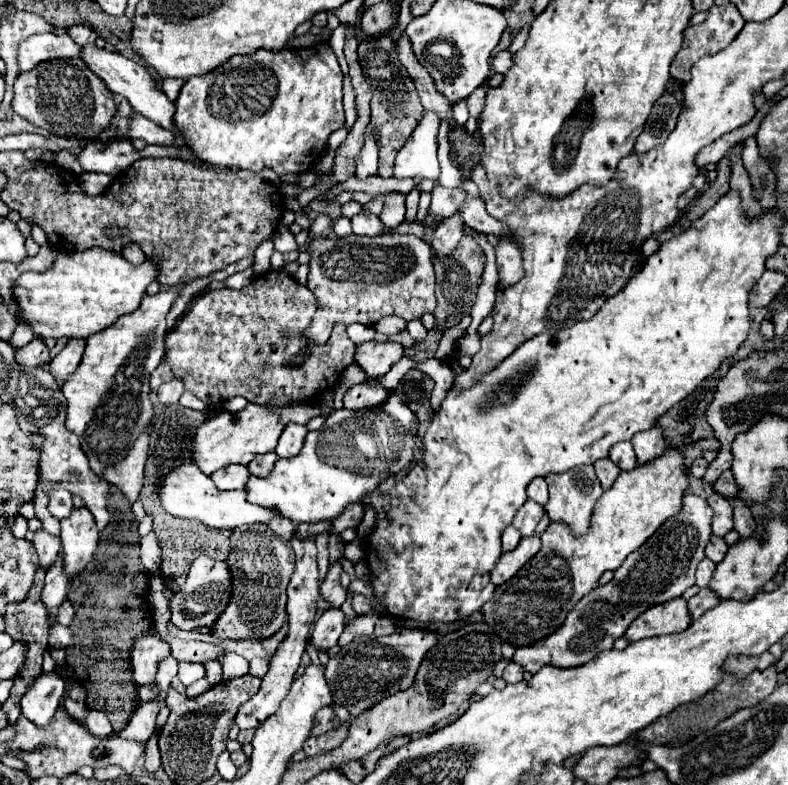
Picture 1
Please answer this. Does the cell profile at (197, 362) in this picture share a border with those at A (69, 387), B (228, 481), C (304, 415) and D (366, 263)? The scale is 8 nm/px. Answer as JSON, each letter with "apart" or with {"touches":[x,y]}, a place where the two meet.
{"A":{"touches":[164,345]},"B":"apart","C":{"touches":[285,403]},"D":{"touches":[312,318]}}

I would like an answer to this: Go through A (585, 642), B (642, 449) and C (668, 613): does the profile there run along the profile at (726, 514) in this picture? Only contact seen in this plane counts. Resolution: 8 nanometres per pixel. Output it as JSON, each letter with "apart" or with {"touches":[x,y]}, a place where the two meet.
{"A":{"touches":[713,514]},"B":"apart","C":"apart"}

